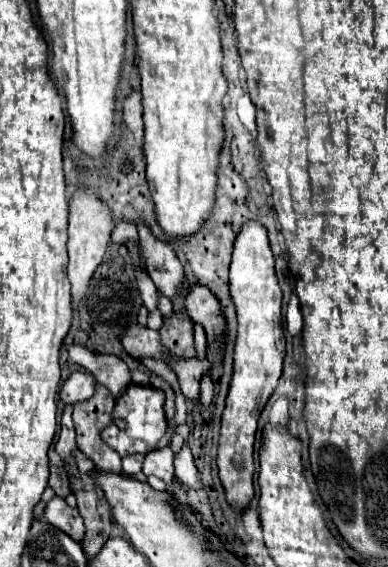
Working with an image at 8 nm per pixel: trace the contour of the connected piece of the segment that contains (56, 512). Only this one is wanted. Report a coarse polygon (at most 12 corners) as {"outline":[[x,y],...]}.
{"outline":[[55,495],[44,517],[77,542],[83,540],[77,508]]}

